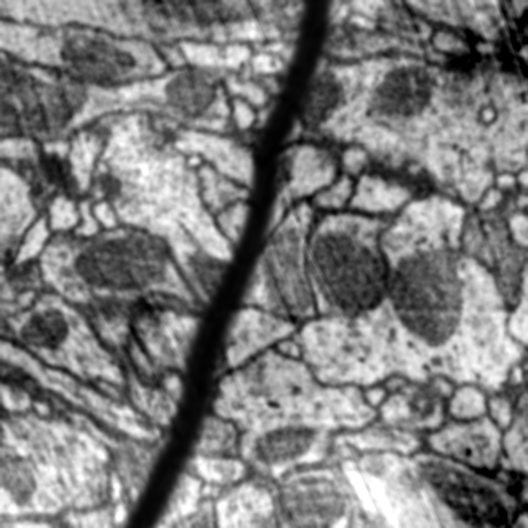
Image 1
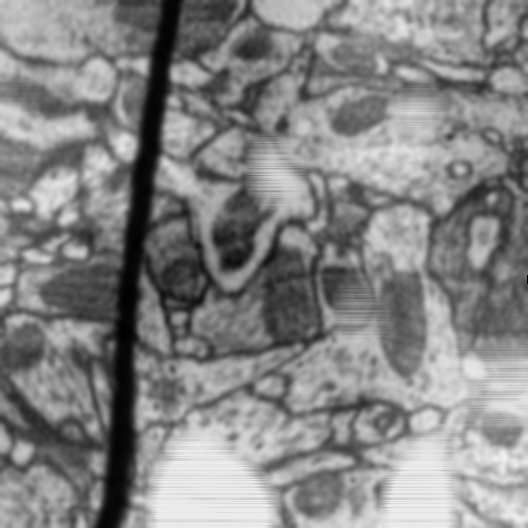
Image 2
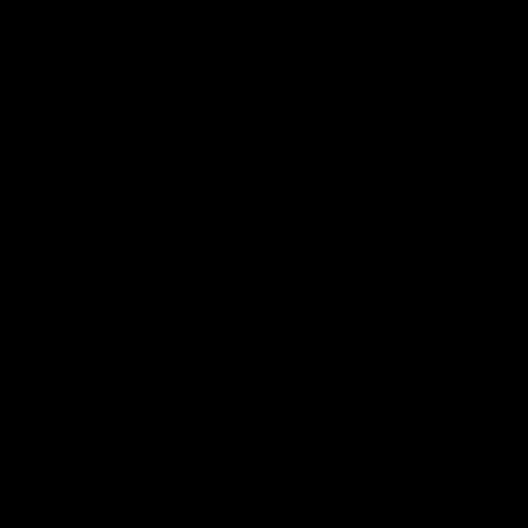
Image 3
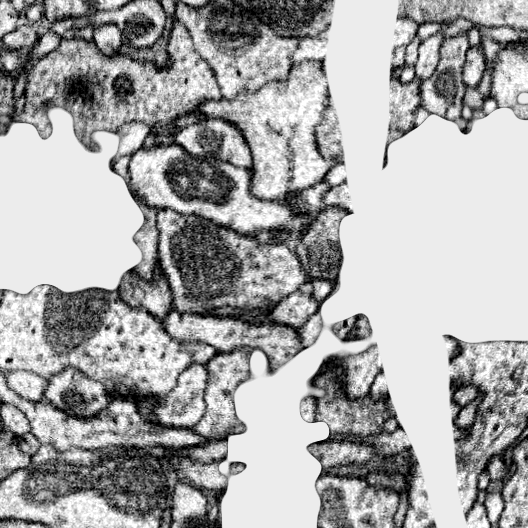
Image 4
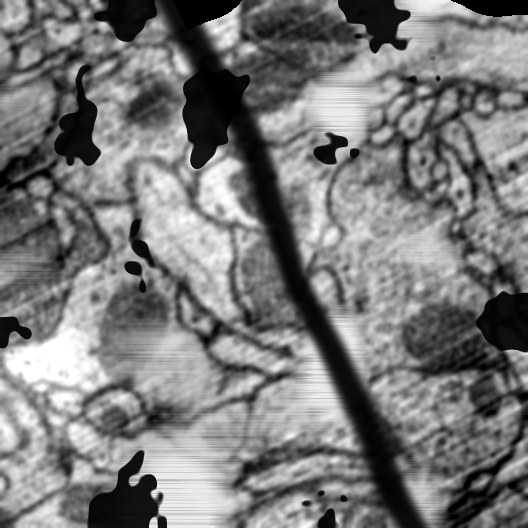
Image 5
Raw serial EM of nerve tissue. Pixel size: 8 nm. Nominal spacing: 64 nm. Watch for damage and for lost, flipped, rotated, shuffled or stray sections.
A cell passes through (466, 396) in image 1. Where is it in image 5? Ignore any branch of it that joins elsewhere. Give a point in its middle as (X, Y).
(70, 402)

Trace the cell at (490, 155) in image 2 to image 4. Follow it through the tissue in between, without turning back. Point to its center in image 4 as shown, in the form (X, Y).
(73, 95)

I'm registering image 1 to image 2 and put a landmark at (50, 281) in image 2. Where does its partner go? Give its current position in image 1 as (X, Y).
(80, 250)

